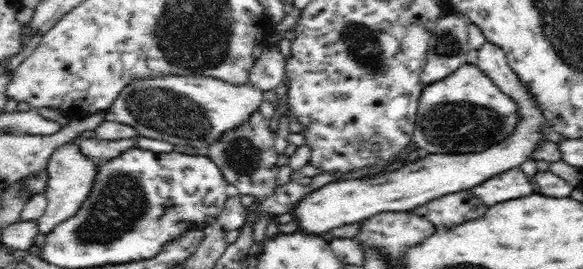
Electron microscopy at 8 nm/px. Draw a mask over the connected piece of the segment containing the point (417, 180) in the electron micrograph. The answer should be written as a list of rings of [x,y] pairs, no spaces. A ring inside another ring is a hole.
[[[486,42],[477,51],[477,67],[485,75],[488,75],[488,78],[492,79],[492,82],[504,95],[510,97],[510,99],[514,100],[514,103],[516,103],[517,112],[520,115],[521,121],[516,124],[516,128],[512,130],[512,134],[509,134],[509,136],[501,142],[487,146],[484,150],[480,149],[468,154],[429,154],[425,158],[418,159],[415,162],[406,163],[406,165],[402,166],[399,170],[381,175],[378,174],[371,179],[359,178],[334,181],[326,186],[322,186],[322,188],[307,194],[292,210],[290,210],[296,213],[297,220],[300,221],[301,231],[298,232],[321,236],[323,233],[328,232],[328,230],[336,228],[336,226],[358,223],[366,218],[374,216],[374,214],[410,211],[417,206],[422,206],[422,204],[426,204],[426,202],[436,200],[437,198],[455,192],[468,191],[482,184],[482,182],[487,181],[489,178],[498,176],[498,174],[512,169],[518,169],[521,164],[528,162],[528,160],[535,160],[532,158],[532,154],[541,143],[548,142],[545,141],[546,133],[544,133],[544,128],[549,127],[549,124],[547,124],[547,120],[545,120],[542,109],[539,107],[533,94],[523,85],[520,77],[515,74],[514,69],[508,64],[507,53],[505,53],[504,50],[499,46]]]

